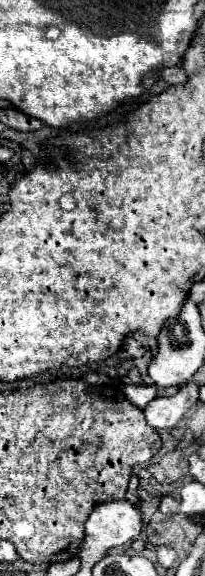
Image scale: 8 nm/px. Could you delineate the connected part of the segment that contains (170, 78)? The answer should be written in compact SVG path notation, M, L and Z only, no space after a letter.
M181 66L165 68L165 70L161 72L161 76L163 76L163 80L165 80L165 82L169 82L169 84L173 84L173 86L187 84L187 74L185 74L185 70L183 70Z

